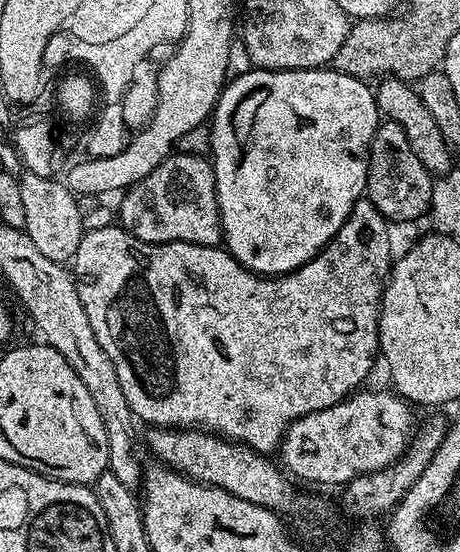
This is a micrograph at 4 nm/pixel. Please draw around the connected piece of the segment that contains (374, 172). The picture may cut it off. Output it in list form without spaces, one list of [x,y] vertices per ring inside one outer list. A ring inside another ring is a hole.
[[[383,119],[379,123],[370,143],[369,158],[365,195],[376,206],[376,210],[380,210],[380,214],[386,221],[418,220],[422,215],[425,217],[430,212],[435,177],[430,169],[424,166],[424,162],[420,162],[420,158],[416,158],[412,146],[408,146],[408,134],[404,134],[404,130],[400,130],[400,126],[396,126],[396,122]]]

